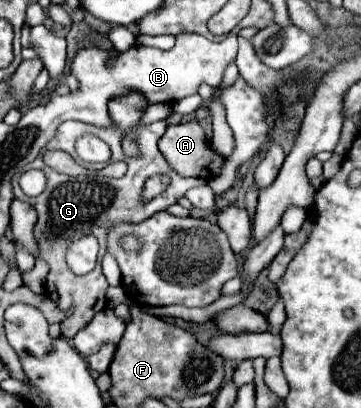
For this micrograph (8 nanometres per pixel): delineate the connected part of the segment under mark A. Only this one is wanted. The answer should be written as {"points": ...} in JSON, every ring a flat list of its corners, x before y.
{"points":[[197,121,169,125,159,139,159,151,181,177,211,181,225,163,225,159,207,145,207,135]]}

